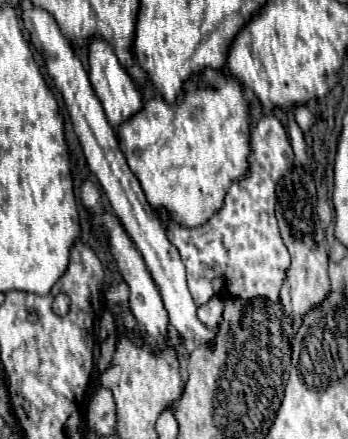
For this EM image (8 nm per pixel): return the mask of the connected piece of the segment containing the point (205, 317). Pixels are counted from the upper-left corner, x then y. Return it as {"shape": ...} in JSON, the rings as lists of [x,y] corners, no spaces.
{"shape":[[[216,295],[206,305],[200,305],[198,307],[198,319],[206,327],[218,327],[220,319],[222,319],[222,309],[224,309],[224,301]]]}

